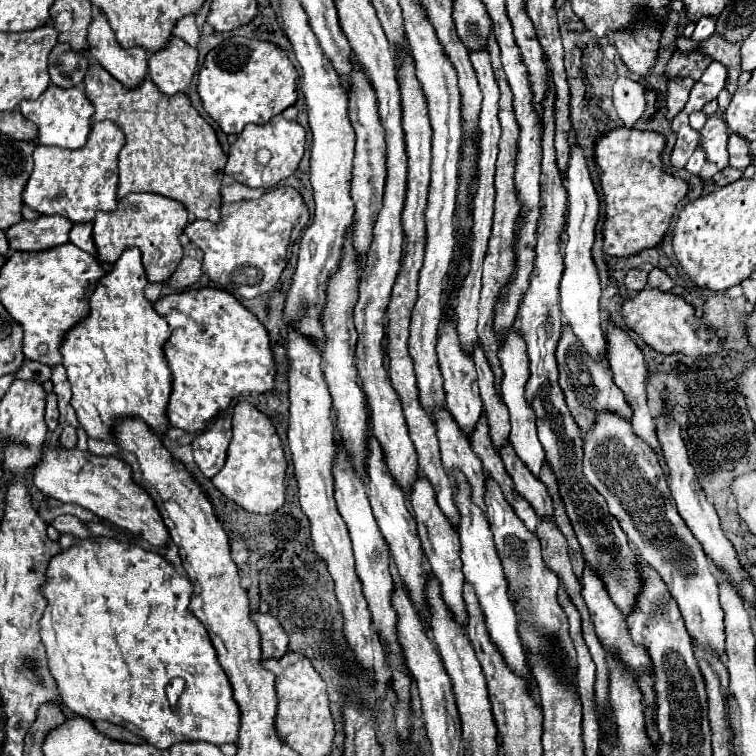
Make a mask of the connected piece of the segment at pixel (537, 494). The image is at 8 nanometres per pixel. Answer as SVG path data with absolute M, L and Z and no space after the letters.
M509 443L499 453L501 453L501 459L505 463L507 473L511 475L511 479L515 483L517 493L523 495L533 505L539 519L551 517L553 505L551 505L551 497L545 489L545 483L541 479L533 477L533 473L529 473L529 469L525 469L525 463L517 457L517 453L513 453L513 447Z

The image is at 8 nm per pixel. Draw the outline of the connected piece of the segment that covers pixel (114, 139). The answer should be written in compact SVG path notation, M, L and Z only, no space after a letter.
M111 121L93 123L87 145L77 151L37 145L33 151L35 167L23 191L25 205L41 215L61 215L73 223L89 223L95 219L97 211L115 211L119 183L117 157L123 145L123 131Z

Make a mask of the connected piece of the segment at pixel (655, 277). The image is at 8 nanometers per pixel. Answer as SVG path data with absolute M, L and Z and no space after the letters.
M653 269L649 273L649 287L657 287L661 291L671 291L675 287L675 281L661 269Z

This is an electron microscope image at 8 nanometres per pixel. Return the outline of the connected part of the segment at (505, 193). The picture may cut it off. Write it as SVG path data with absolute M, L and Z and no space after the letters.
M489 33L489 55L491 55L491 63L493 63L493 71L495 71L495 79L499 83L499 91L501 91L501 99L499 99L499 121L501 121L501 141L499 141L499 159L497 159L497 173L495 173L495 189L497 189L497 197L495 197L495 215L493 215L493 231L491 231L491 239L489 239L489 249L487 249L487 257L485 257L485 265L483 265L483 289L481 289L481 301L479 301L479 325L477 325L477 335L479 341L485 349L485 355L489 359L489 365L495 373L495 381L497 381L497 389L501 385L501 365L497 359L497 349L499 349L499 341L495 337L493 331L493 319L495 319L495 305L499 301L499 293L503 289L503 285L507 283L511 271L513 271L513 225L519 217L519 205L517 205L517 189L513 189L513 157L517 157L517 119L513 117L513 93L509 89L509 83L505 81L505 71L501 69L501 59L499 59L499 45L493 37L493 33Z

